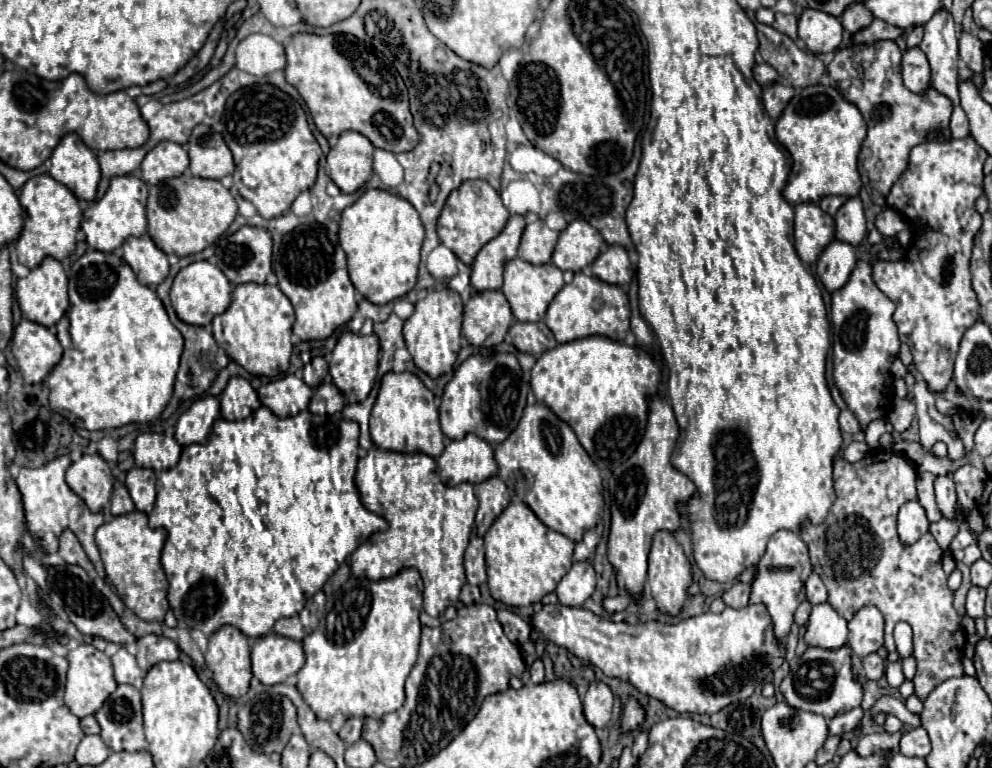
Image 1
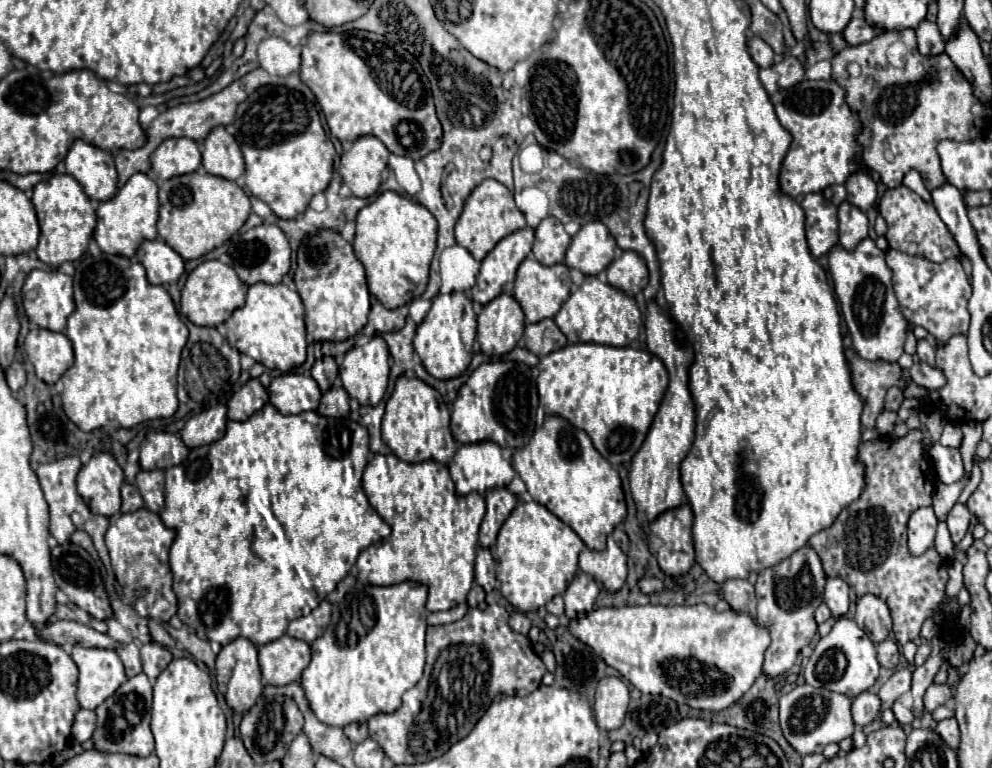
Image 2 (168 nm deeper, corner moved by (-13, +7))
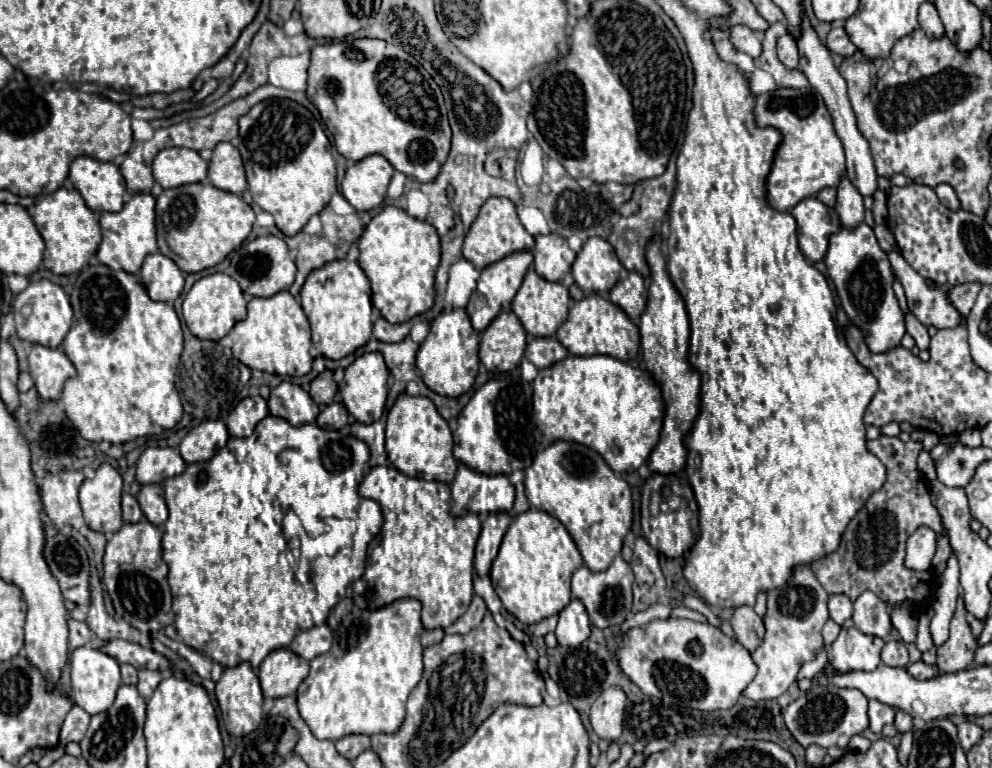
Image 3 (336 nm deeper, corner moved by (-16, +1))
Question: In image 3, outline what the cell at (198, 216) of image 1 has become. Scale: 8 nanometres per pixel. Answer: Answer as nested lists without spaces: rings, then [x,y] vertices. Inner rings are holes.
[[[196,182],[170,188],[156,198],[156,230],[158,230],[160,252],[172,258],[184,272],[198,272],[222,262],[236,246],[240,246],[248,238],[248,234],[252,232],[252,224],[254,224],[252,206],[246,204],[238,194],[220,190],[210,182]]]

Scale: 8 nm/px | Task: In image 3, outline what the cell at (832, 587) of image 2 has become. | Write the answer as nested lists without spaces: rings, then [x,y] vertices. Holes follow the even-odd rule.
[[[832,594],[828,600],[828,610],[830,610],[830,618],[836,624],[844,624],[844,620],[852,618],[852,600],[846,594]]]

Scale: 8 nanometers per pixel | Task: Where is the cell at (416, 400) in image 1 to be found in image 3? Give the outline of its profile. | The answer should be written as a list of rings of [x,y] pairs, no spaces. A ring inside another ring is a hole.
[[[406,392],[398,396],[388,412],[386,420],[386,452],[392,466],[408,476],[424,480],[452,482],[458,462],[452,454],[452,432],[448,422],[438,414],[434,402],[426,396],[408,396]]]

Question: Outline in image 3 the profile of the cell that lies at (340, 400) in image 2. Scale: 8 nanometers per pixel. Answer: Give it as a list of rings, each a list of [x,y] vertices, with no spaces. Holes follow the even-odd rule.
[[[336,400],[336,402],[332,402],[332,404],[328,404],[328,406],[324,406],[320,410],[316,424],[320,428],[336,428],[336,430],[340,430],[340,428],[344,428],[348,424],[348,410],[344,410],[344,404],[340,400]]]

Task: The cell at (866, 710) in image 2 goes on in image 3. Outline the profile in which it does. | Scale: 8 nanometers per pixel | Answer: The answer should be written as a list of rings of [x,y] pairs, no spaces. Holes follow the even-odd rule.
[[[870,700],[868,714],[870,714],[870,730],[876,734],[882,732],[884,724],[894,722],[894,708],[886,706],[882,702],[876,702],[876,700]]]

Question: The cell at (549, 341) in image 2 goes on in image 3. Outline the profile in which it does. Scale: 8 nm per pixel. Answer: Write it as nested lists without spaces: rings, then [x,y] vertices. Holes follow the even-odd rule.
[[[554,336],[534,338],[526,346],[526,358],[538,368],[552,366],[554,362],[560,362],[566,356],[568,356],[568,350]]]

